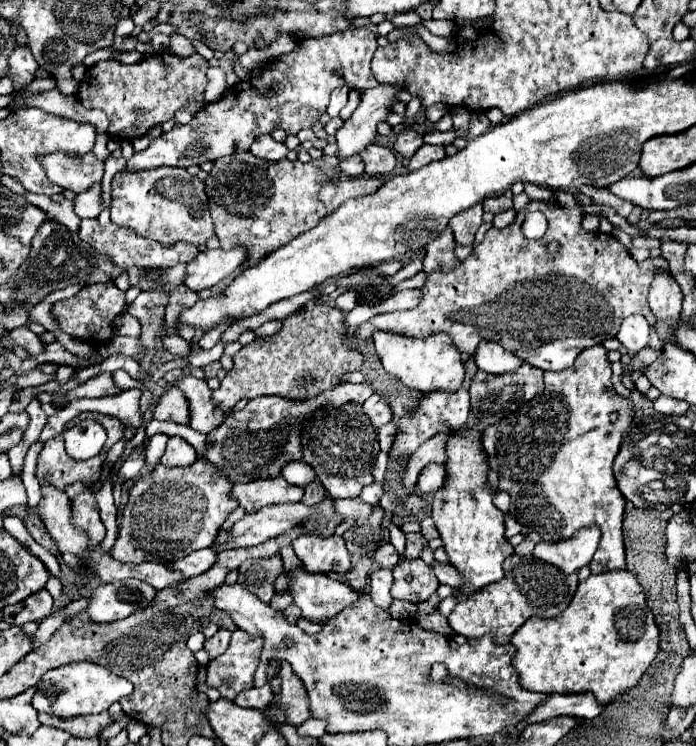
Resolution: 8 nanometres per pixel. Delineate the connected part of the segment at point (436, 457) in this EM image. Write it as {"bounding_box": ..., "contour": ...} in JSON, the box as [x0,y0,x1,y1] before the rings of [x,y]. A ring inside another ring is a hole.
{"bounding_box":[400,433,448,491],"contour":[[[438,433],[438,435],[430,437],[430,439],[428,439],[424,445],[420,445],[420,449],[416,449],[416,453],[408,459],[406,467],[400,471],[400,475],[402,475],[402,485],[404,485],[408,491],[414,489],[420,471],[422,471],[428,463],[444,463],[444,461],[446,461],[446,455],[444,455],[446,439],[448,439],[448,435],[444,435],[444,433]]]}

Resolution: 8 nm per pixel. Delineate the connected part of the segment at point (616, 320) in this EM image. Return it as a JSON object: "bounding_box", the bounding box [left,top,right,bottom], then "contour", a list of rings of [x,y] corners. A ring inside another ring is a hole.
{"bounding_box":[354,201,668,371],"contour":[[[532,201],[528,205],[532,205],[534,211],[542,211],[548,219],[548,231],[542,239],[526,239],[522,235],[526,211],[518,211],[512,225],[504,229],[492,227],[486,233],[484,241],[474,243],[470,257],[456,265],[456,269],[450,269],[448,273],[444,273],[442,269],[430,273],[422,287],[422,299],[418,307],[374,315],[366,323],[358,325],[354,339],[366,345],[368,341],[372,341],[372,333],[376,331],[410,335],[418,339],[442,331],[450,335],[460,353],[468,353],[470,357],[476,355],[476,345],[480,345],[480,341],[496,341],[534,367],[540,367],[544,371],[562,371],[574,365],[582,349],[598,345],[608,337],[616,337],[624,317],[632,313],[648,315],[648,287],[656,269],[668,269],[668,261],[664,257],[646,259],[644,273],[644,261],[640,267],[614,235],[584,231],[580,227],[582,213],[578,209],[558,207],[558,203],[554,201]],[[552,239],[560,243],[556,257],[550,257],[546,253],[546,245]]]}

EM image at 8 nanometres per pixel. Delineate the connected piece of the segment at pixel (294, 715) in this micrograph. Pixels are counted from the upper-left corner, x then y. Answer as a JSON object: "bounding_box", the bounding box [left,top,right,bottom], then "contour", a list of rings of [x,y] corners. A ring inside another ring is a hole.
{"bounding_box":[274,661,310,727],"contour":[[[286,661],[280,663],[280,689],[274,697],[274,703],[276,707],[282,707],[286,711],[286,723],[290,725],[298,727],[310,717],[306,689]]]}

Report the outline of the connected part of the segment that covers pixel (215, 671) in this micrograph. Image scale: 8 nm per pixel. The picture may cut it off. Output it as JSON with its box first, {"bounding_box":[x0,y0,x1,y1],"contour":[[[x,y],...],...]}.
{"bounding_box":[206,631,262,699],"contour":[[[246,631],[232,633],[228,649],[212,659],[206,667],[206,685],[220,691],[226,699],[236,699],[238,693],[254,685],[254,673],[260,663],[262,639],[250,637]]]}

